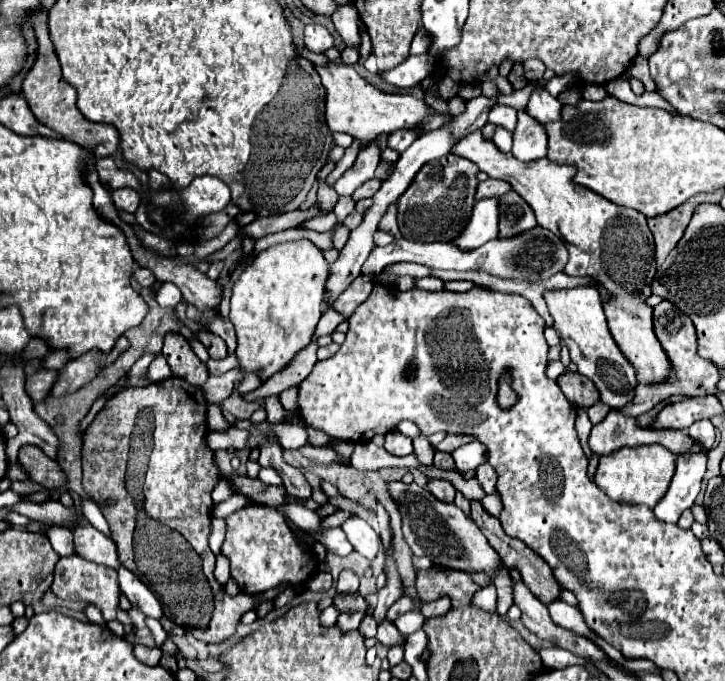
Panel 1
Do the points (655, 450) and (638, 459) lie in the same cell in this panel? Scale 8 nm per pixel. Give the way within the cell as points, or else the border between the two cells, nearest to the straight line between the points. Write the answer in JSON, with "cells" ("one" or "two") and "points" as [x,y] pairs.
{"cells":"one","points":[[647,459]]}

